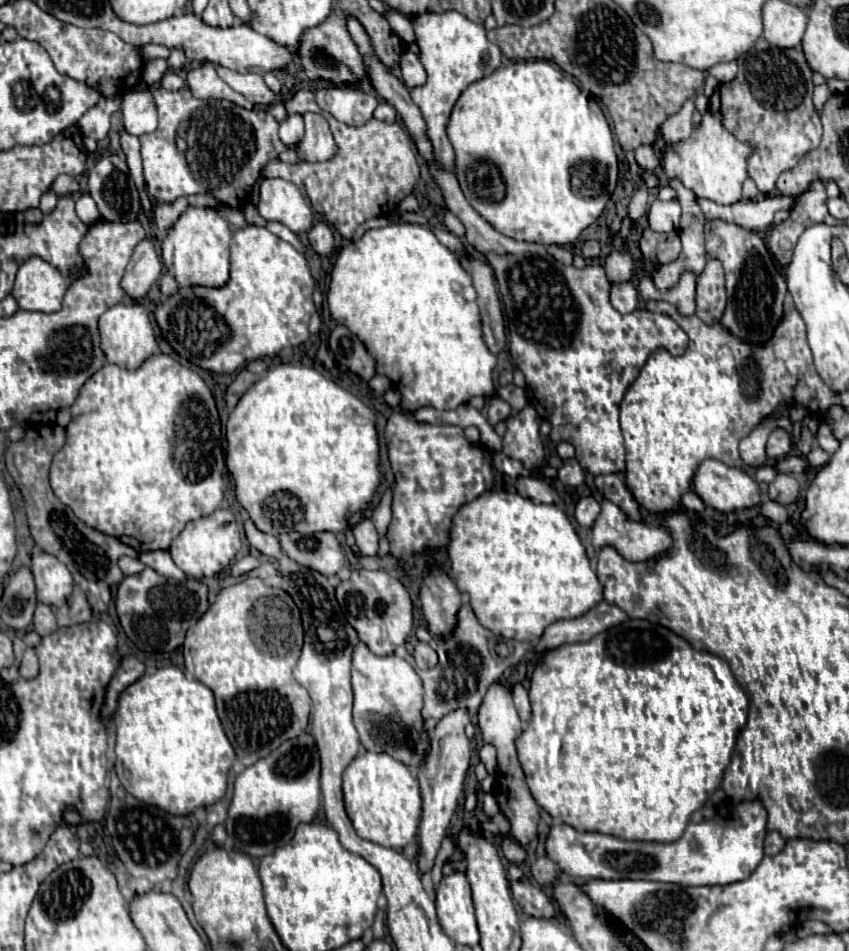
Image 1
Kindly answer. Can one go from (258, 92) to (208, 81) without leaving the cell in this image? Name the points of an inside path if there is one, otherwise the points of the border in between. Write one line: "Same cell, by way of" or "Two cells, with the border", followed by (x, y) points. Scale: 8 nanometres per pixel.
Two cells, with the border (216, 65), (219, 78), (233, 88), (235, 92), (243, 94), (256, 107)

